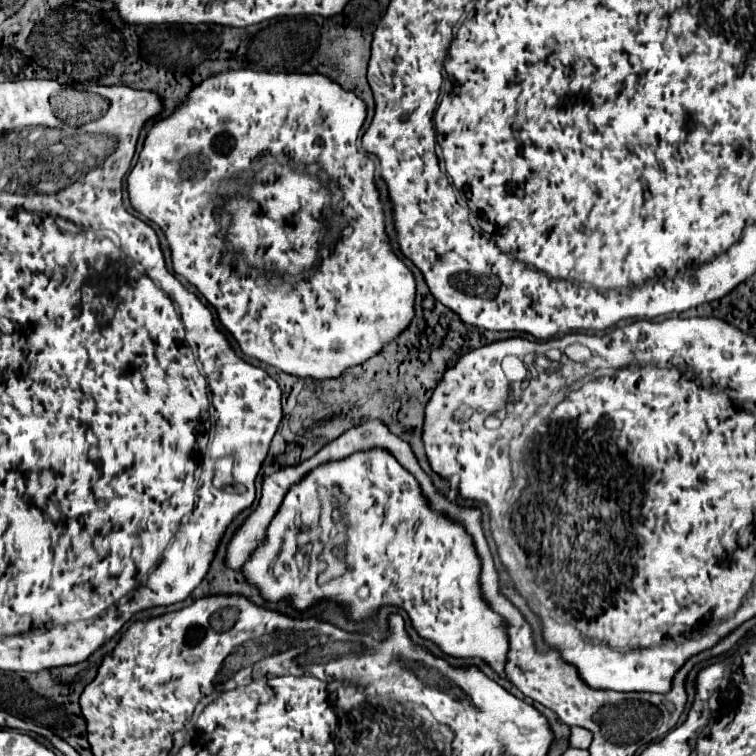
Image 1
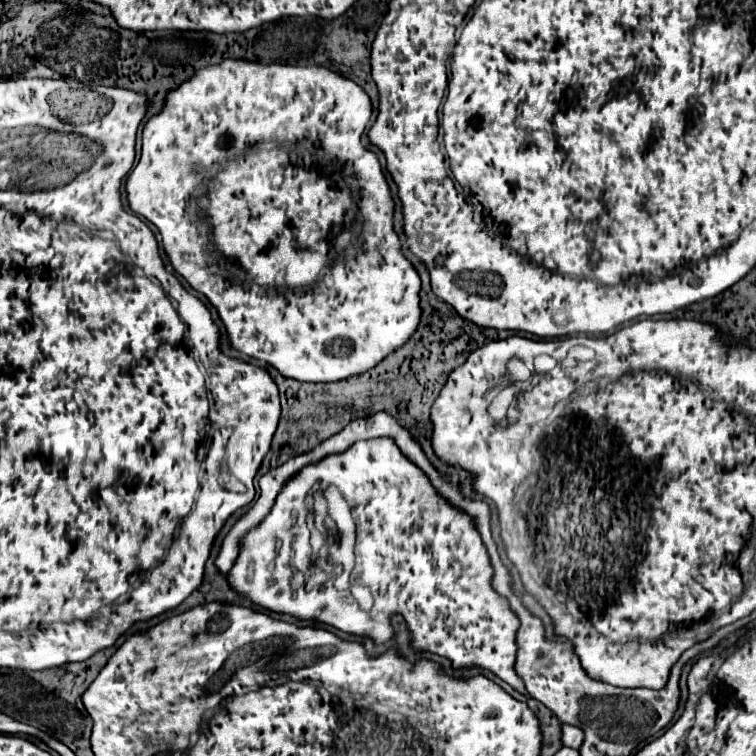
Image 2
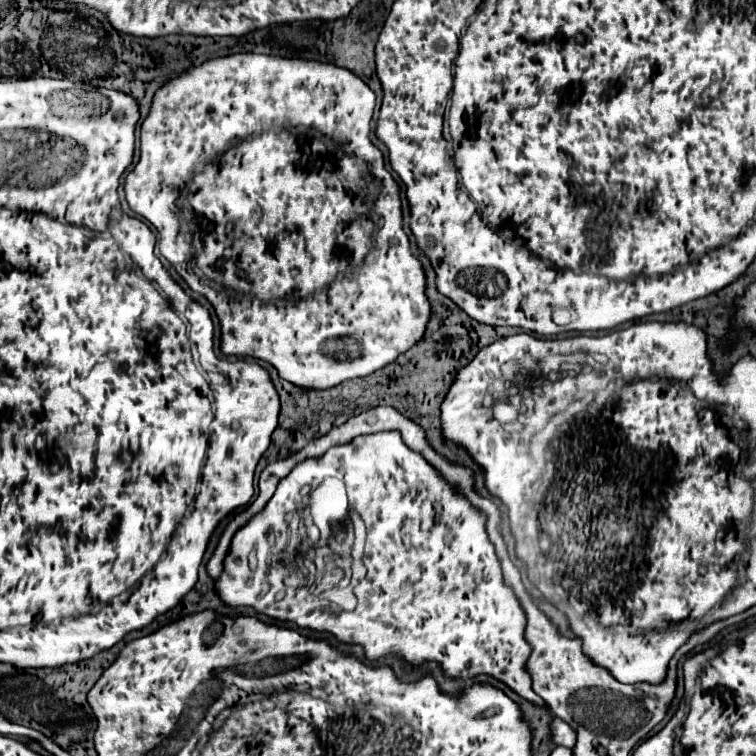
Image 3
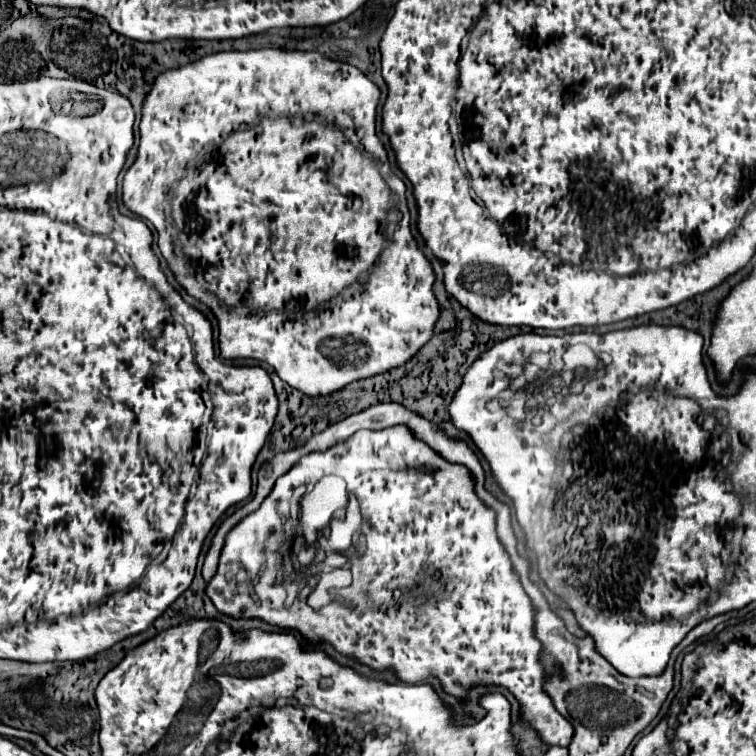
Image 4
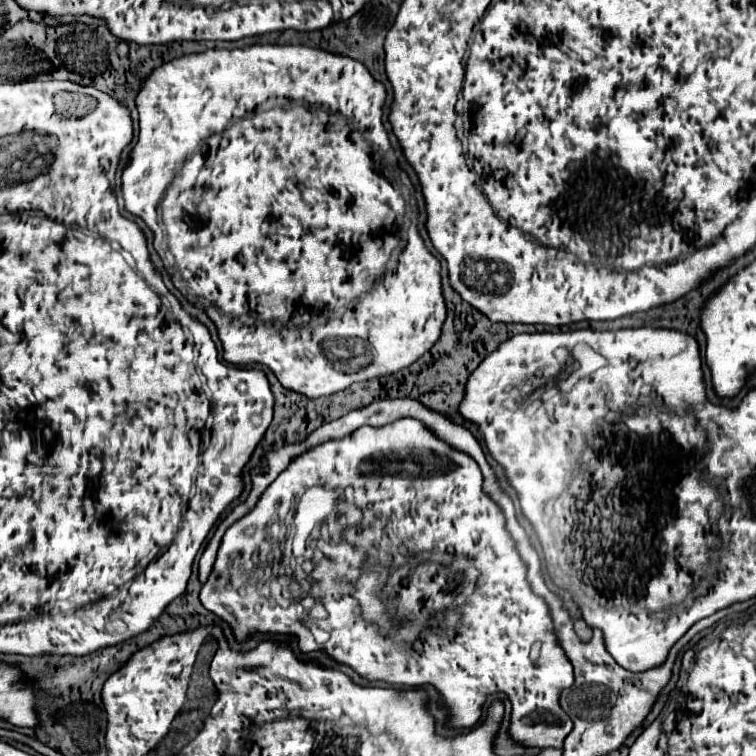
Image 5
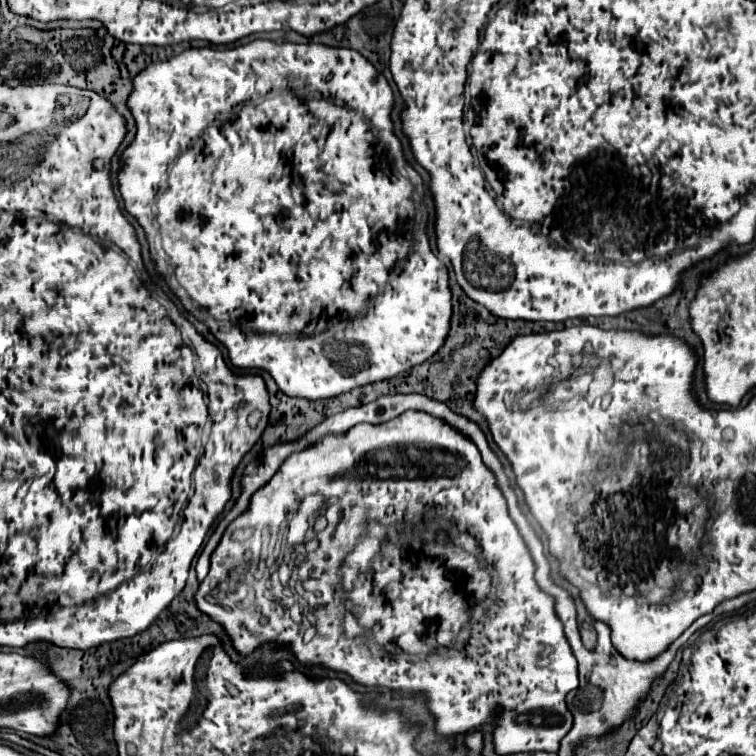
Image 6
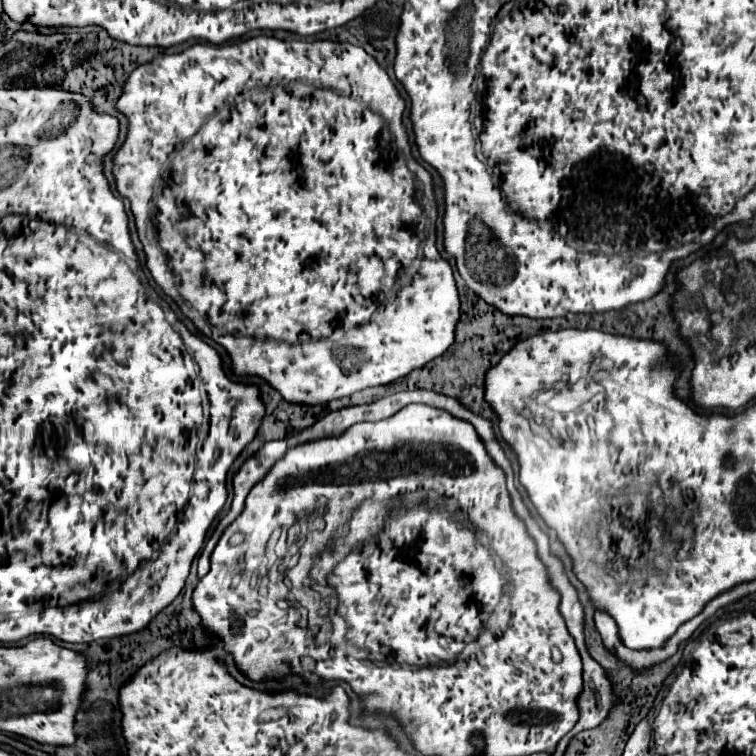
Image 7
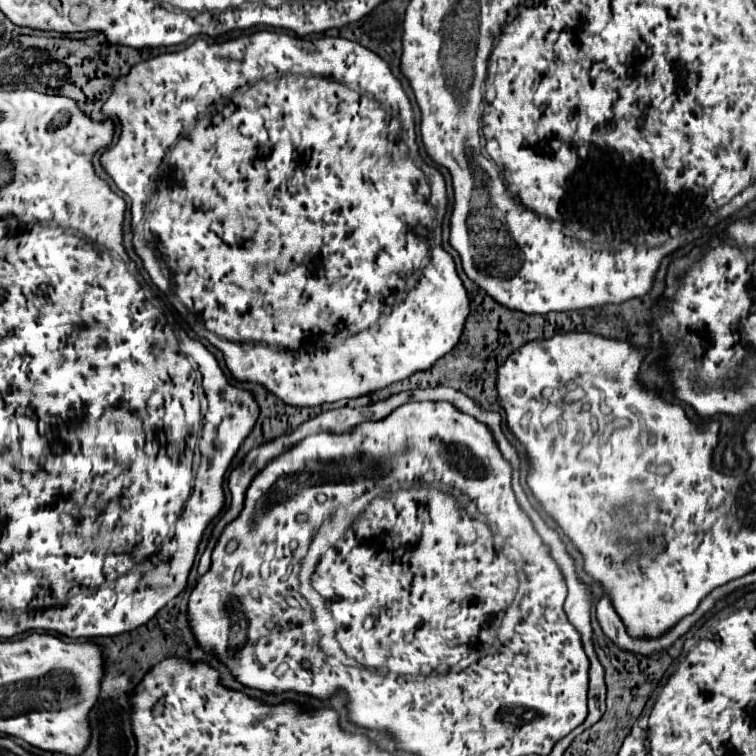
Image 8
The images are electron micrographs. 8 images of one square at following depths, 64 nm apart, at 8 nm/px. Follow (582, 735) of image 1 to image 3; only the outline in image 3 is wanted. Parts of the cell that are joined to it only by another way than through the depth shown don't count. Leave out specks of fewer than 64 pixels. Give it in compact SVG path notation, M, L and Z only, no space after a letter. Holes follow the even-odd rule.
M556 716L550 722L550 734L552 734L554 744L566 746L566 748L572 748L576 744L576 732L564 720L560 720Z

